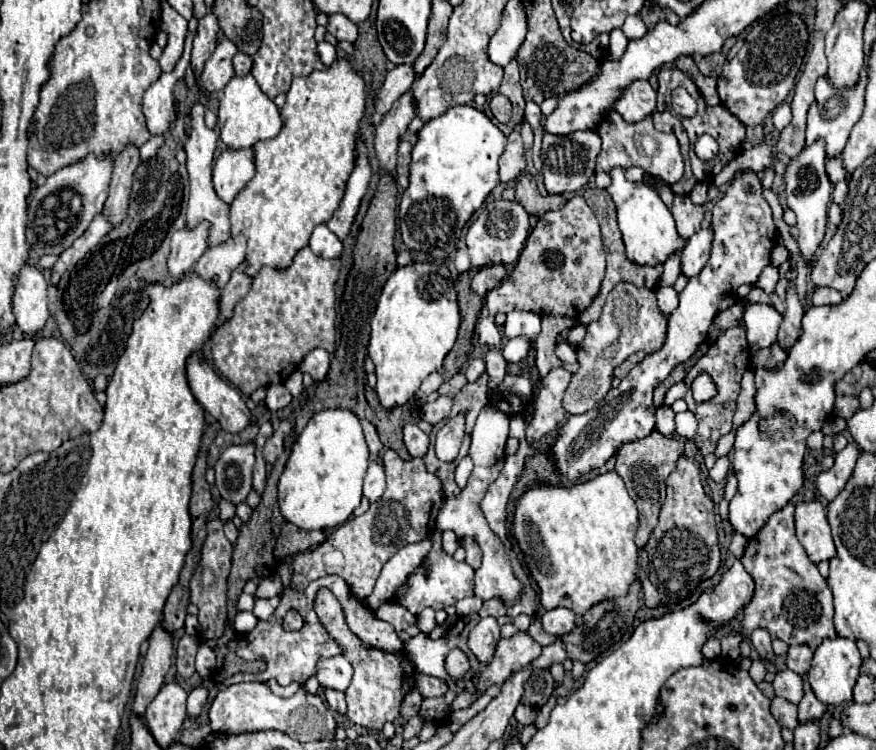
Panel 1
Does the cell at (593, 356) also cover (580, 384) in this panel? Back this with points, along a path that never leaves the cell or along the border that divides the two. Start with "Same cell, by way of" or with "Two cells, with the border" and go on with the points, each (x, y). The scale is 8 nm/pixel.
Same cell, by way of (590, 372)

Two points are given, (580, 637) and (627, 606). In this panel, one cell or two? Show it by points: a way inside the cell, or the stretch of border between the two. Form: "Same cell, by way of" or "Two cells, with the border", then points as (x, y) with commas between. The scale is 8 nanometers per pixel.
Same cell, by way of (604, 624)

